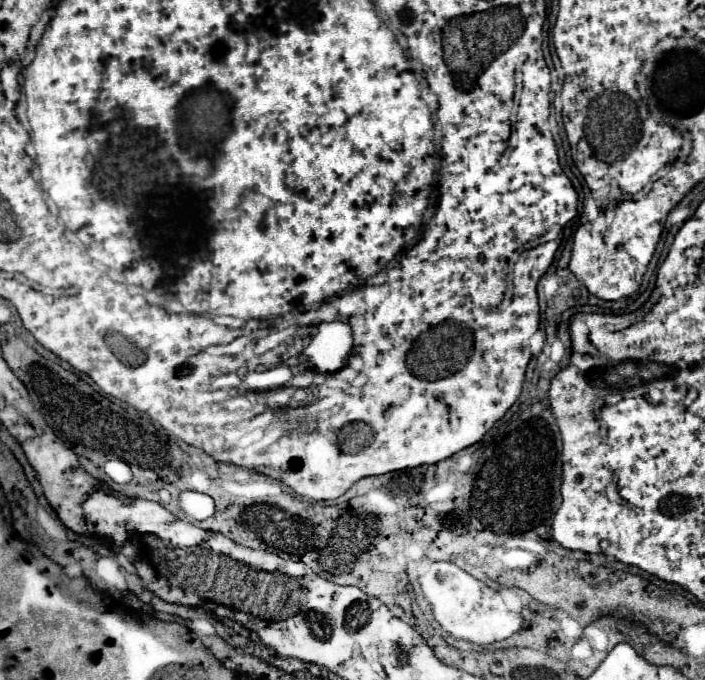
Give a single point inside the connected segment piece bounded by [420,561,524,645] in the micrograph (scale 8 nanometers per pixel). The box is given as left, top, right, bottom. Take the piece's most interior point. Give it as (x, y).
(466, 607)

